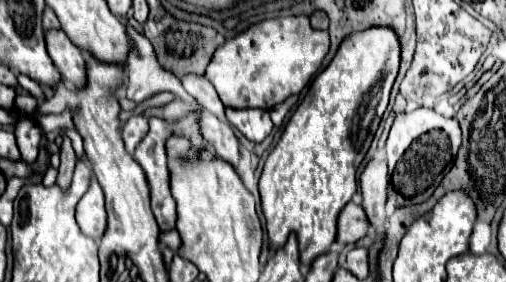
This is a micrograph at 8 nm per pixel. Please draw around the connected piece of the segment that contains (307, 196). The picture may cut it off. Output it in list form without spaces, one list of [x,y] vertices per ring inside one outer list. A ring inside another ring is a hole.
[[[371,26],[367,30],[361,30],[361,32],[355,32],[355,34],[349,34],[335,58],[331,60],[331,64],[313,80],[313,84],[309,86],[303,102],[297,106],[297,110],[293,112],[293,116],[289,118],[277,146],[271,150],[271,154],[267,156],[265,160],[265,168],[263,168],[263,174],[261,174],[261,180],[259,180],[259,192],[261,192],[261,208],[263,208],[263,214],[265,214],[265,220],[267,220],[267,232],[269,232],[269,242],[273,248],[279,248],[287,242],[287,236],[291,232],[297,232],[297,238],[299,238],[299,250],[301,250],[301,262],[305,266],[311,266],[311,262],[321,256],[323,252],[327,252],[327,248],[335,242],[335,236],[337,236],[337,216],[341,212],[341,208],[351,200],[351,196],[357,192],[357,168],[363,160],[363,152],[369,150],[371,146],[371,140],[373,140],[373,134],[381,122],[381,116],[389,104],[389,94],[391,94],[391,88],[393,88],[393,82],[397,78],[397,72],[399,72],[399,64],[401,64],[401,42],[397,40],[397,32],[393,32],[393,28],[389,26]]]

